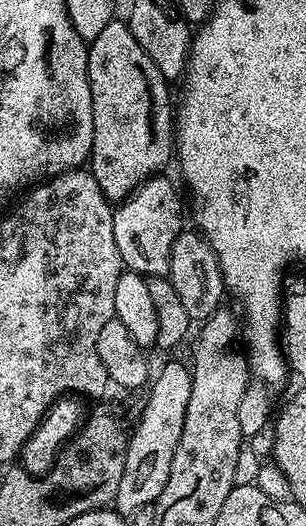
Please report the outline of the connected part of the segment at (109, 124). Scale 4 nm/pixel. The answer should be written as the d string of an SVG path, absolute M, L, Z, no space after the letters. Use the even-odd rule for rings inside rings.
M114 18L87 47L93 111L93 145L87 168L108 200L120 202L149 177L164 173L174 159L175 104L169 101L165 75L147 58L147 50L135 42L124 19Z

